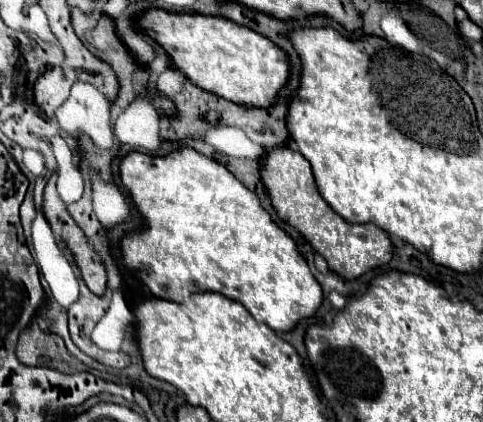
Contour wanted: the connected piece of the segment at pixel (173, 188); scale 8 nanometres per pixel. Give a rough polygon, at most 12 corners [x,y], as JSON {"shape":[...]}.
{"shape":[[130,151],[124,263],[154,297],[214,291],[278,333],[324,301],[224,165]]}

